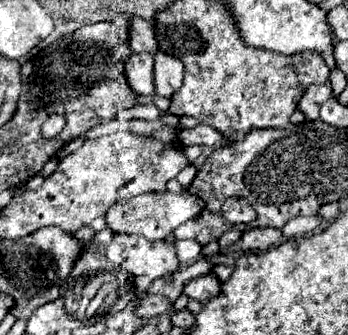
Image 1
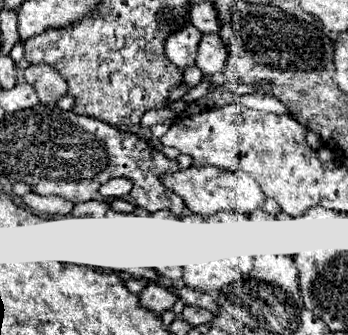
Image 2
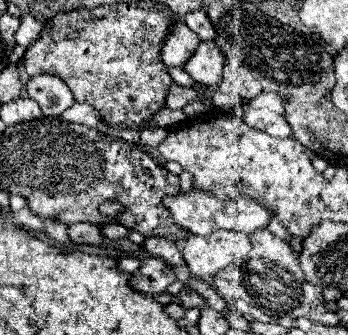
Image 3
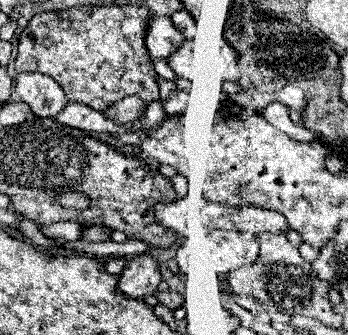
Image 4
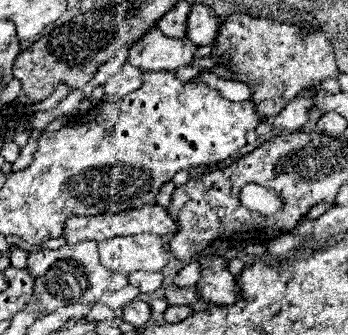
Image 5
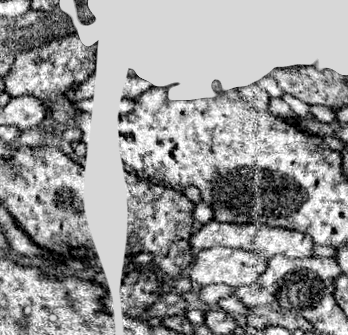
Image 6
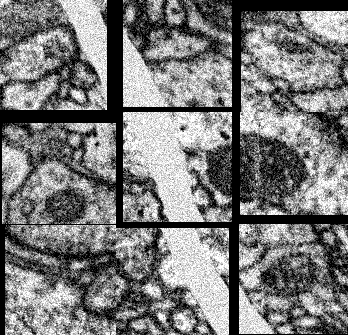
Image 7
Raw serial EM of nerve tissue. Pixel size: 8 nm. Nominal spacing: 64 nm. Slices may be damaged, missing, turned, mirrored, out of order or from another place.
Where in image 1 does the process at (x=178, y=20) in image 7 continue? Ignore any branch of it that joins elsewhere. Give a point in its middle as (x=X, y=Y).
(x=142, y=39)

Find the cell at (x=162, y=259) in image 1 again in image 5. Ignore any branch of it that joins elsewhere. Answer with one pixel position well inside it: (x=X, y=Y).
(x=122, y=255)

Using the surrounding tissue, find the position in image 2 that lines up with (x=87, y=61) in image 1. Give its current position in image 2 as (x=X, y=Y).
(x=266, y=41)

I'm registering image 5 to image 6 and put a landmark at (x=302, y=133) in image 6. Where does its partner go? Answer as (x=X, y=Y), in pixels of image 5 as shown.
(x=74, y=122)

